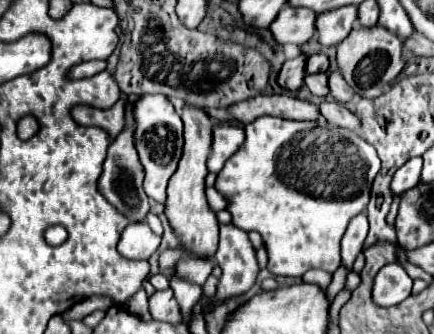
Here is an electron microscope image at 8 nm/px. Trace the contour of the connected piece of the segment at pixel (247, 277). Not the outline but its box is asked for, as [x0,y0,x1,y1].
[214,223,258,299]

